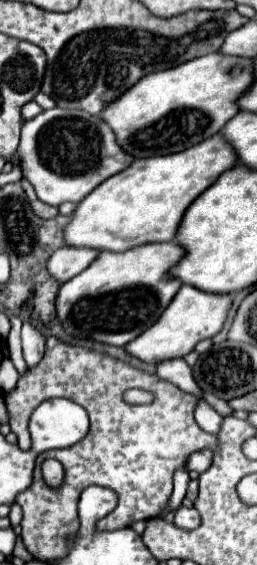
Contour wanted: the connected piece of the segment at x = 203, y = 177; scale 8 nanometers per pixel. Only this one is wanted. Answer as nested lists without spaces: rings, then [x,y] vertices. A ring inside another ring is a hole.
[[[222,134],[210,136],[208,140],[202,140],[200,144],[172,154],[172,156],[156,156],[156,158],[140,158],[134,160],[126,170],[118,172],[116,176],[108,178],[104,184],[94,188],[88,198],[84,198],[76,212],[72,214],[72,222],[66,230],[66,244],[68,246],[88,246],[96,250],[112,250],[112,252],[124,252],[126,248],[134,248],[148,242],[170,242],[176,238],[178,226],[182,222],[184,212],[188,206],[210,186],[216,182],[216,178],[232,168],[238,162],[236,150]]]

